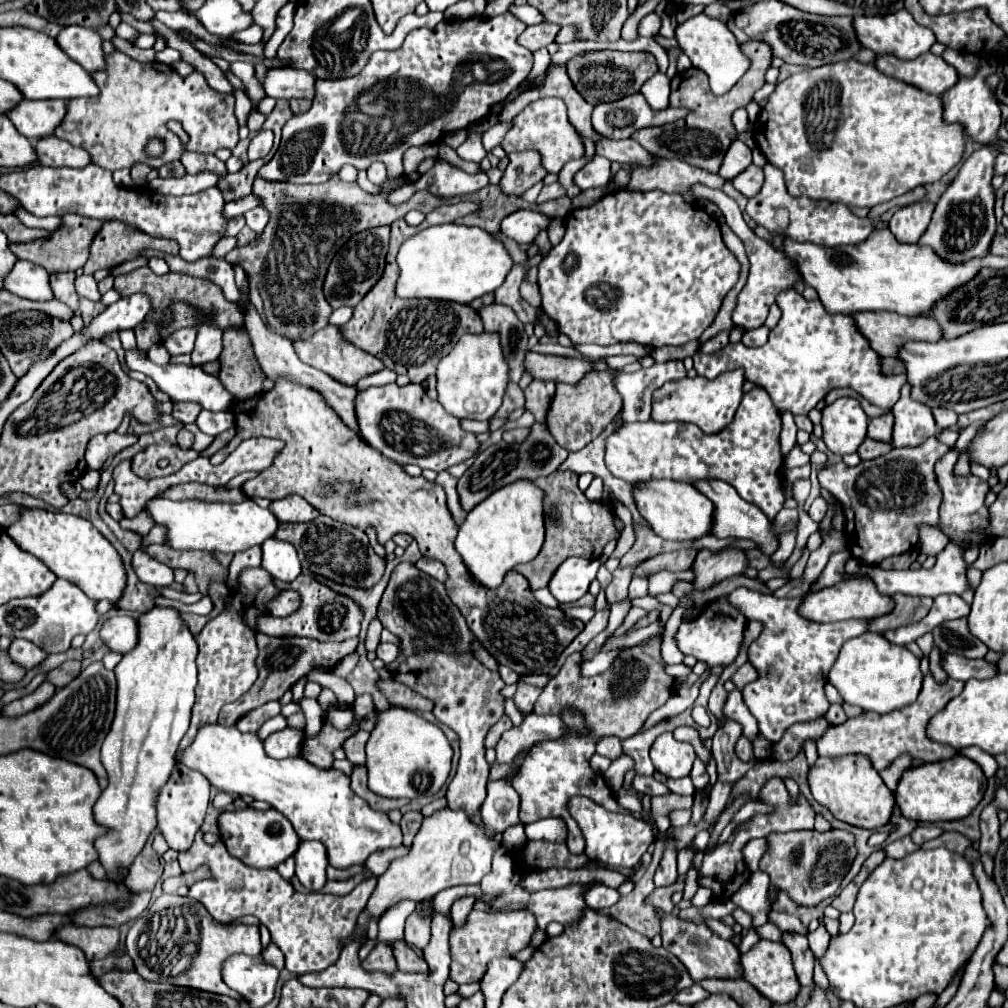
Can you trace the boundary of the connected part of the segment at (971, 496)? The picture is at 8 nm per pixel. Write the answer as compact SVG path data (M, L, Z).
M950 449L938 463L936 463L936 477L938 477L938 485L944 493L944 501L940 505L940 527L944 529L944 533L948 535L950 541L962 545L962 547L972 547L972 545L984 545L986 539L982 535L976 535L974 529L988 525L988 509L984 505L986 499L986 481L974 477L974 475L966 475L966 477L958 477L954 475L954 465L958 461L960 453L956 449Z

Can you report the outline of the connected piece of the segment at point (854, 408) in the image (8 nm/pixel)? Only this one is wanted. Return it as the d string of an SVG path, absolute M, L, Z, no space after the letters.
M842 397L822 411L824 443L836 455L856 453L866 439L868 415L852 397Z

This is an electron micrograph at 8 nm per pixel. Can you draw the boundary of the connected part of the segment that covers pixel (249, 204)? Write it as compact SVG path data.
M252 193L252 195L246 195L242 199L236 199L236 201L226 203L224 213L226 213L226 217L240 217L240 215L244 215L246 211L250 211L250 209L254 209L258 205L260 205L260 199Z

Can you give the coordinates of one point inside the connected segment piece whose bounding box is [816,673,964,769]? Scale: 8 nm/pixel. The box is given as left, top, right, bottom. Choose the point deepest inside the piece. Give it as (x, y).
(881, 738)

